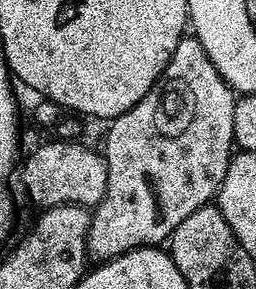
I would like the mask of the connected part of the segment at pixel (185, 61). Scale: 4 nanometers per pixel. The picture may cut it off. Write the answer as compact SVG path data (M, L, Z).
M184 35L177 43L177 51L173 51L165 71L155 80L155 86L136 105L129 107L129 111L125 111L120 117L114 118L110 122L111 130L107 133L107 151L105 150L108 169L107 190L98 205L94 206L89 231L87 232L87 251L94 260L96 257L96 262L112 261L114 257L119 257L123 253L128 253L134 249L162 246L170 238L171 232L177 227L177 223L189 219L189 215L193 215L193 211L197 211L203 205L210 205L216 200L221 183L225 179L225 171L229 167L233 156L233 146L235 145L233 107L236 100L235 90L223 82L217 67L213 67L209 55L205 55L205 47L201 47L201 43L194 35Z

